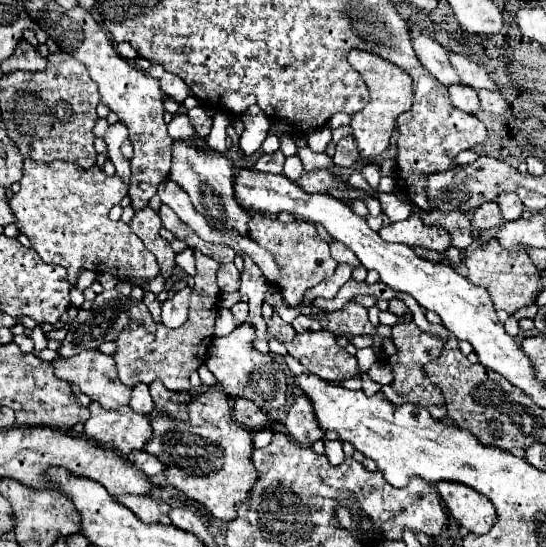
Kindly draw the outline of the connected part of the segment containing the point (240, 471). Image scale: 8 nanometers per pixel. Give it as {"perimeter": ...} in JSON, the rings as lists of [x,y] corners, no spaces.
{"perimeter":[[[210,389],[188,403],[190,419],[186,423],[174,421],[166,415],[152,419],[154,435],[146,443],[146,451],[158,455],[164,463],[166,479],[186,493],[190,499],[204,505],[216,519],[232,521],[236,505],[244,503],[258,479],[252,463],[252,431],[232,421],[226,393]]]}

